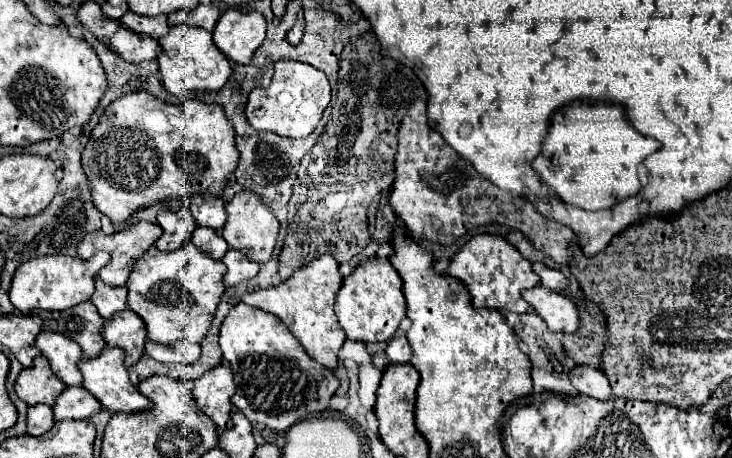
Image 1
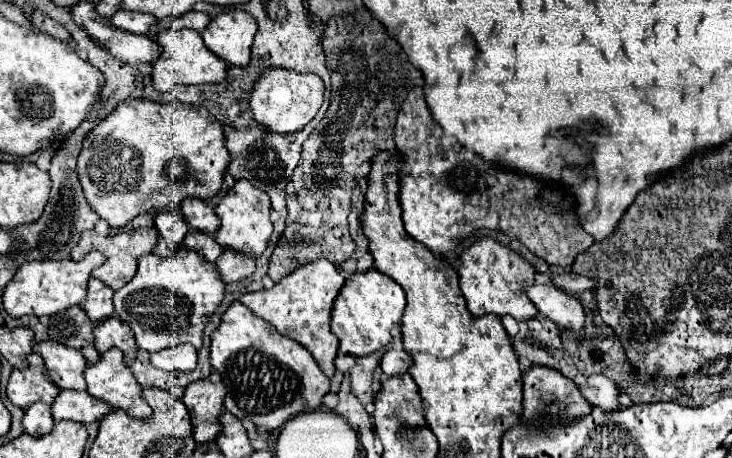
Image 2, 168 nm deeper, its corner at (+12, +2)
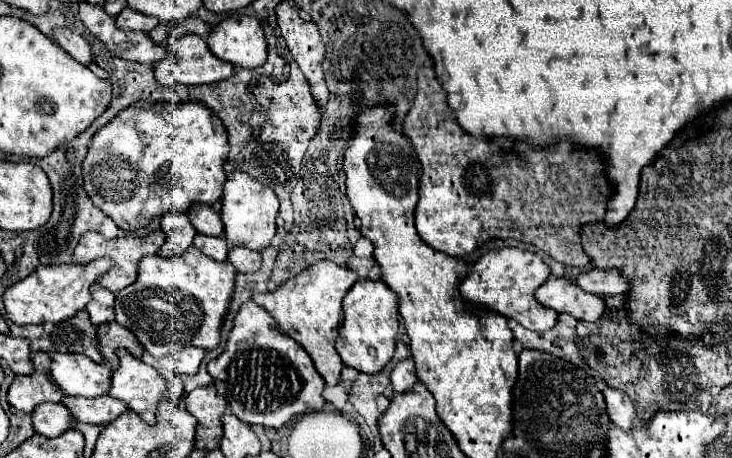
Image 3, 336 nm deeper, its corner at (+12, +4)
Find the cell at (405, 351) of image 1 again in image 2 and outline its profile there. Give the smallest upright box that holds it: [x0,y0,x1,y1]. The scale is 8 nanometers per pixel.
[380,349,412,377]

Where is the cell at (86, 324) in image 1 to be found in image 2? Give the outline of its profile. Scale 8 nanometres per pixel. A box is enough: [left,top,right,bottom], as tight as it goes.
[48,307,100,365]

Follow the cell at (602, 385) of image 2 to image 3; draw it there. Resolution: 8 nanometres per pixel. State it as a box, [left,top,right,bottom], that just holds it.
[602,387,634,429]

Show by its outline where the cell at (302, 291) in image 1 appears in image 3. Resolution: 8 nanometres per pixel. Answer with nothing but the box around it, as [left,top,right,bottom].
[252,261,358,385]

